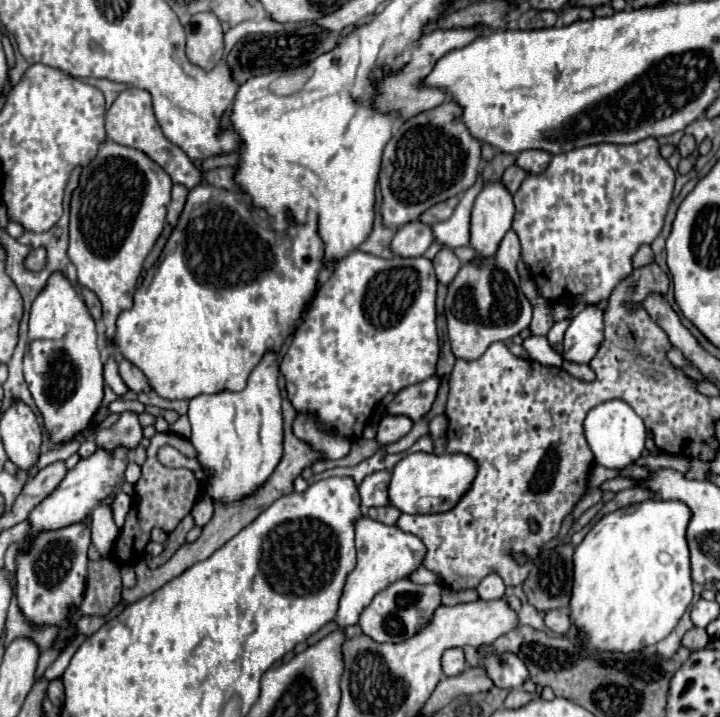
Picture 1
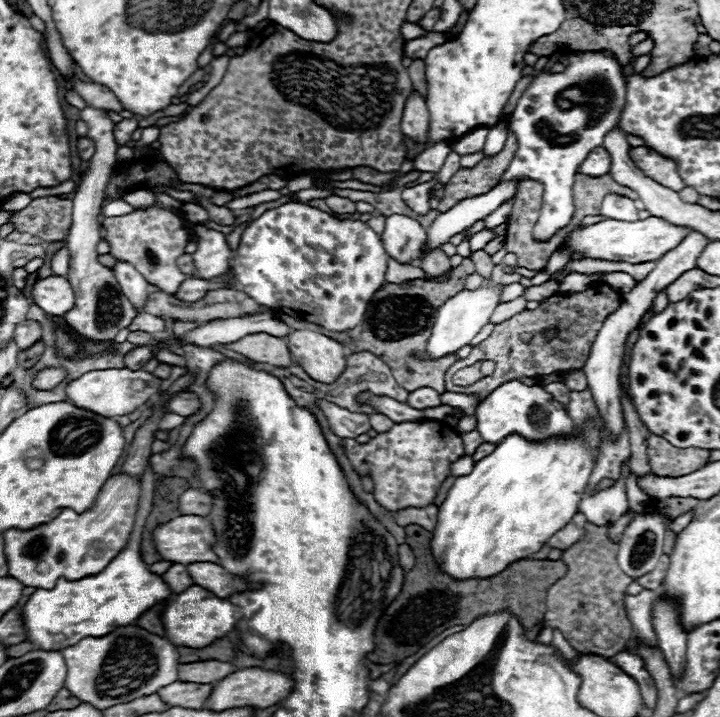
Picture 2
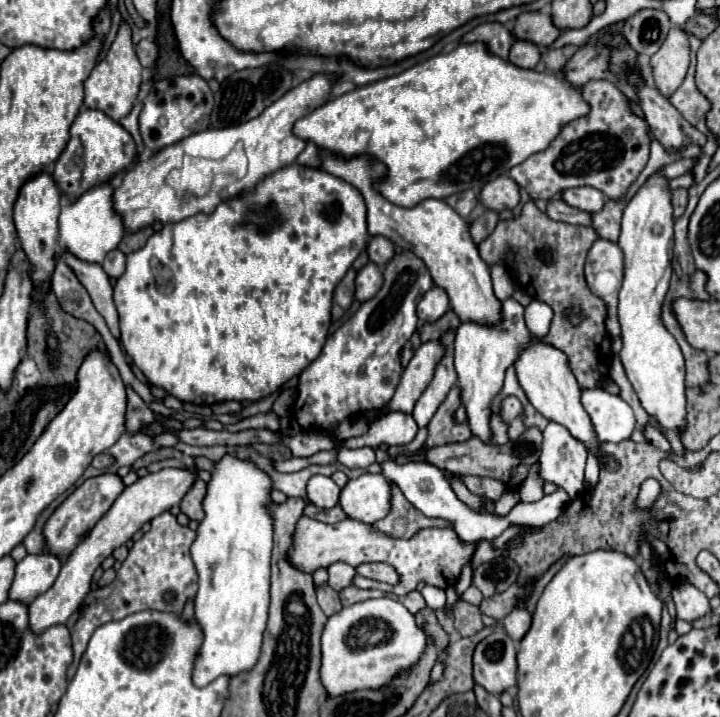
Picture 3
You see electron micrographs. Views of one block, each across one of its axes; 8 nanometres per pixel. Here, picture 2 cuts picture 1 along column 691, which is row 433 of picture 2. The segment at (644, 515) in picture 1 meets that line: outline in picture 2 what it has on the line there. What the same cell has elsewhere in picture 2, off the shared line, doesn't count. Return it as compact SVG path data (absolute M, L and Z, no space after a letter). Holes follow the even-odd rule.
M592 418L586 420L584 424L584 430L580 430L576 436L566 436L566 438L550 438L550 440L542 440L542 442L532 442L532 440L526 440L524 436L520 434L508 434L498 446L496 450L486 456L484 460L478 460L474 464L474 470L468 474L468 476L458 476L454 486L450 488L444 504L438 508L438 526L436 526L436 532L434 532L434 538L432 538L432 554L436 558L438 564L442 564L442 568L450 574L450 576L456 576L456 578L480 578L480 576L494 576L496 572L502 572L508 564L512 564L512 560L520 560L524 556L530 556L534 552L538 552L552 534L556 534L560 528L564 528L564 524L568 524L568 520L576 514L576 508L580 504L582 498L578 498L578 494L582 494L588 486L588 478L594 470L594 464L596 464L596 458L598 458L598 452L600 452L600 446L602 444L602 430L594 424Z

